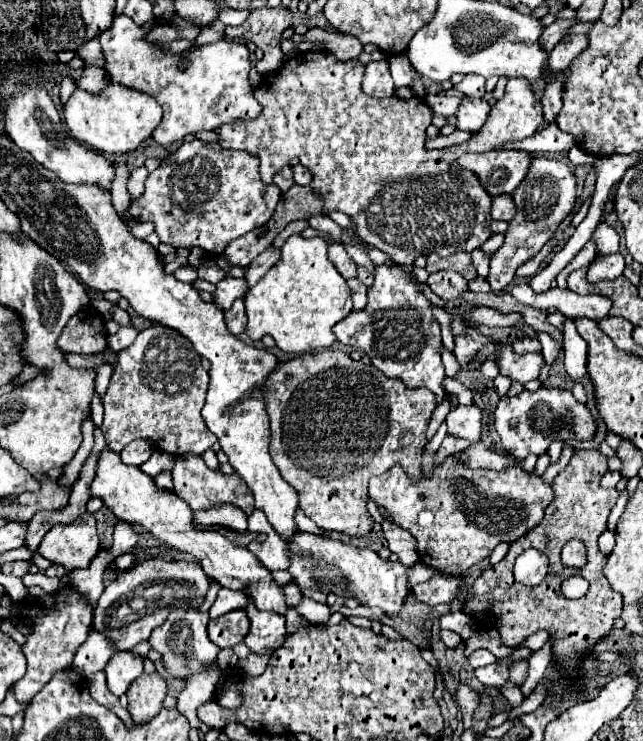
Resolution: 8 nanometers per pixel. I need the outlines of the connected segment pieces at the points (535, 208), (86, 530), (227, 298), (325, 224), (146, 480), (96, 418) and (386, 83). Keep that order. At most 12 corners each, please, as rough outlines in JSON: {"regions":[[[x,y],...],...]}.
{"regions":[[[535,158],[491,258],[495,292],[547,244],[577,198],[575,174]],[[95,516],[55,524],[39,554],[69,570],[99,552]],[[237,278],[217,282],[213,302],[229,310],[247,284]],[[315,216],[309,224],[315,230],[331,234],[333,242],[341,242],[341,226],[329,216]],[[103,448],[89,492],[195,556],[209,578],[285,614],[271,572],[139,466]],[[95,394],[91,400],[93,424],[101,426],[103,404],[101,394]],[[383,60],[365,64],[363,92],[393,96],[393,80]]]}

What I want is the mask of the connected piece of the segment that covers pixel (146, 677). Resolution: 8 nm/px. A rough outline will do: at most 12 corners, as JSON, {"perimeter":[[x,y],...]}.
{"perimeter":[[143,672],[127,690],[131,718],[147,722],[161,710],[167,684]]}

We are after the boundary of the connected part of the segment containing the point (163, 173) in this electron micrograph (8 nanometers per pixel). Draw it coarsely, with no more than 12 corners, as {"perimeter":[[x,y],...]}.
{"perimeter":[[181,144],[131,214],[219,256],[273,216],[259,156]]}

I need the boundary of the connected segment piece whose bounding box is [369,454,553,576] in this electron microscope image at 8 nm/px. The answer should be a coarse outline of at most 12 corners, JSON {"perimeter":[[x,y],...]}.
{"perimeter":[[457,454],[369,498],[423,564],[465,574],[541,522],[551,486]]}

